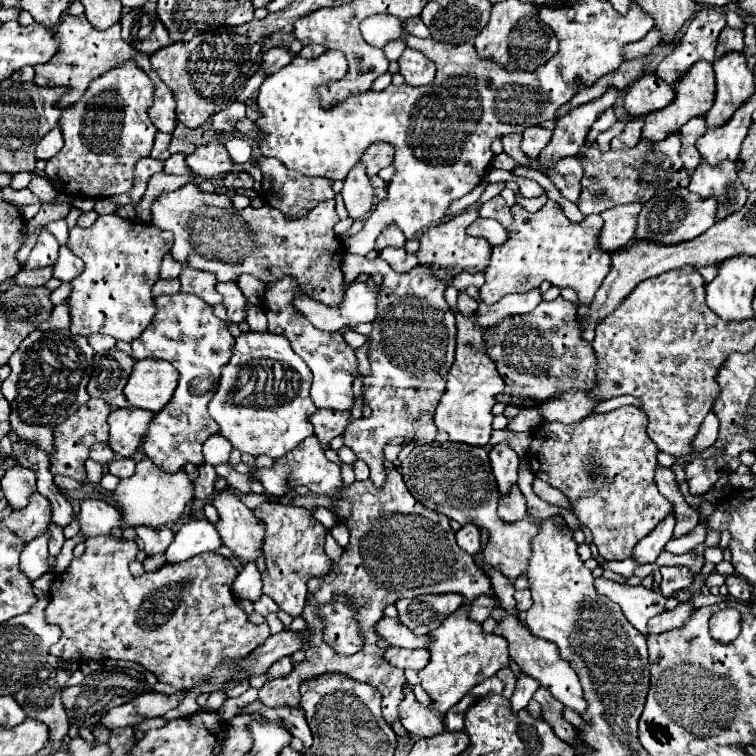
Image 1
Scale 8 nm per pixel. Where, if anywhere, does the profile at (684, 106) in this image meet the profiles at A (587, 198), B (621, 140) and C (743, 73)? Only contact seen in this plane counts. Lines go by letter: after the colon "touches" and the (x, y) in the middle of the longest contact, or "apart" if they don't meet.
A: touches (662, 139)
B: touches (642, 127)
C: touches (715, 88)

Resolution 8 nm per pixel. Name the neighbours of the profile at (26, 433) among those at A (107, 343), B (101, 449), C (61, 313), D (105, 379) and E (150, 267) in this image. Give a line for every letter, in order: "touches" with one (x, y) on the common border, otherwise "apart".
A: touches (90, 345)
B: apart
C: touches (53, 329)
D: touches (90, 375)
E: touches (77, 333)

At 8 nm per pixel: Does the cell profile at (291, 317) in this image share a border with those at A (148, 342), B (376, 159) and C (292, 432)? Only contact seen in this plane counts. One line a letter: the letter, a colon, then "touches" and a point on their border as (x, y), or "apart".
A: apart
B: apart
C: touches (302, 360)

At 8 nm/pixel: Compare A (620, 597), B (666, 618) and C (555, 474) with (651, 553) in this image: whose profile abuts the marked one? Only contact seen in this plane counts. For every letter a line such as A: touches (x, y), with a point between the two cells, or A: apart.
A: apart
B: apart
C: touches (650, 532)

